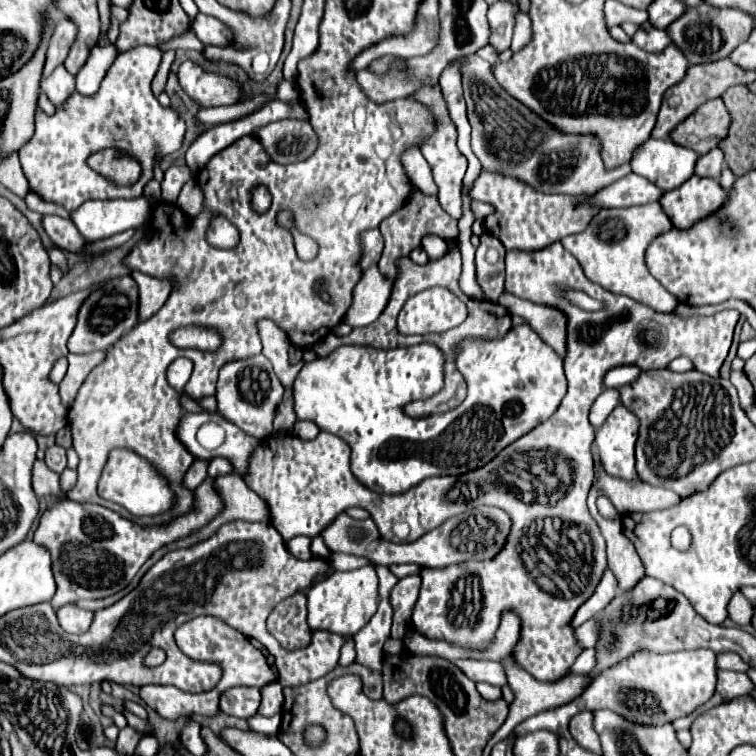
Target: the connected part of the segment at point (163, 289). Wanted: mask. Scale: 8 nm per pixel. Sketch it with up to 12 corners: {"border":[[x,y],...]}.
{"border":[[141,274],[139,322],[151,318],[173,292],[169,278]]}

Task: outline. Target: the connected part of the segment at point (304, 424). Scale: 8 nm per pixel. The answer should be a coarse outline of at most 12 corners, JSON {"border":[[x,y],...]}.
{"border":[[297,420],[293,434],[313,440],[319,426],[311,420]]}

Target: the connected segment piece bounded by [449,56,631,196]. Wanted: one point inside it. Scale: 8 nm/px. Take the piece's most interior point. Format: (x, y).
(507, 134)

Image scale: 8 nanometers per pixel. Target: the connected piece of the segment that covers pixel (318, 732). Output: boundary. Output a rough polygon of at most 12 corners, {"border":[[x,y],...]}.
{"border":[[311,726],[305,738],[311,746],[319,746],[325,740],[321,726]]}

